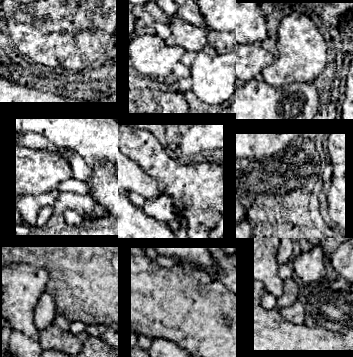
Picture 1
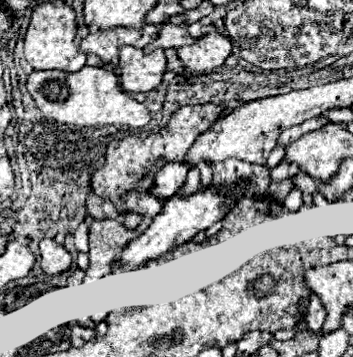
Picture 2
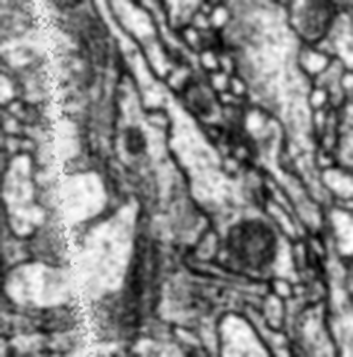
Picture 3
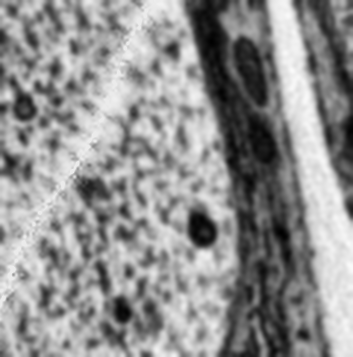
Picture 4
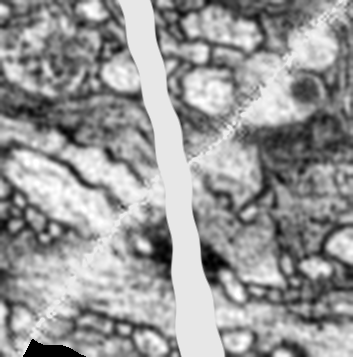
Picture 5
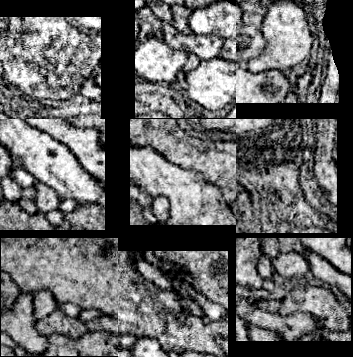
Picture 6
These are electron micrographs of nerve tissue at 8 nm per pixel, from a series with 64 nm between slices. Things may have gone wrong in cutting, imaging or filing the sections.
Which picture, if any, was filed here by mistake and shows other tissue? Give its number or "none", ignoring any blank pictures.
4

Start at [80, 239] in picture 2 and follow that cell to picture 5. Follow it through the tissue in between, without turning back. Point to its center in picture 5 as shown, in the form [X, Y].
[287, 265]

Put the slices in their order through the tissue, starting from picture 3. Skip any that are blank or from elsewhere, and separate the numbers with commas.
3, 6, 5, 1, 2

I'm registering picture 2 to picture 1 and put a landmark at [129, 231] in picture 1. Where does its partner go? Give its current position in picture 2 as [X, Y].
[206, 214]

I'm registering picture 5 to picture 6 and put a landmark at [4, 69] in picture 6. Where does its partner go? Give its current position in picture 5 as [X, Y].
[2, 63]

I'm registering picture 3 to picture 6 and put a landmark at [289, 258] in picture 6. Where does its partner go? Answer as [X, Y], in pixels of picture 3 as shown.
[265, 308]

